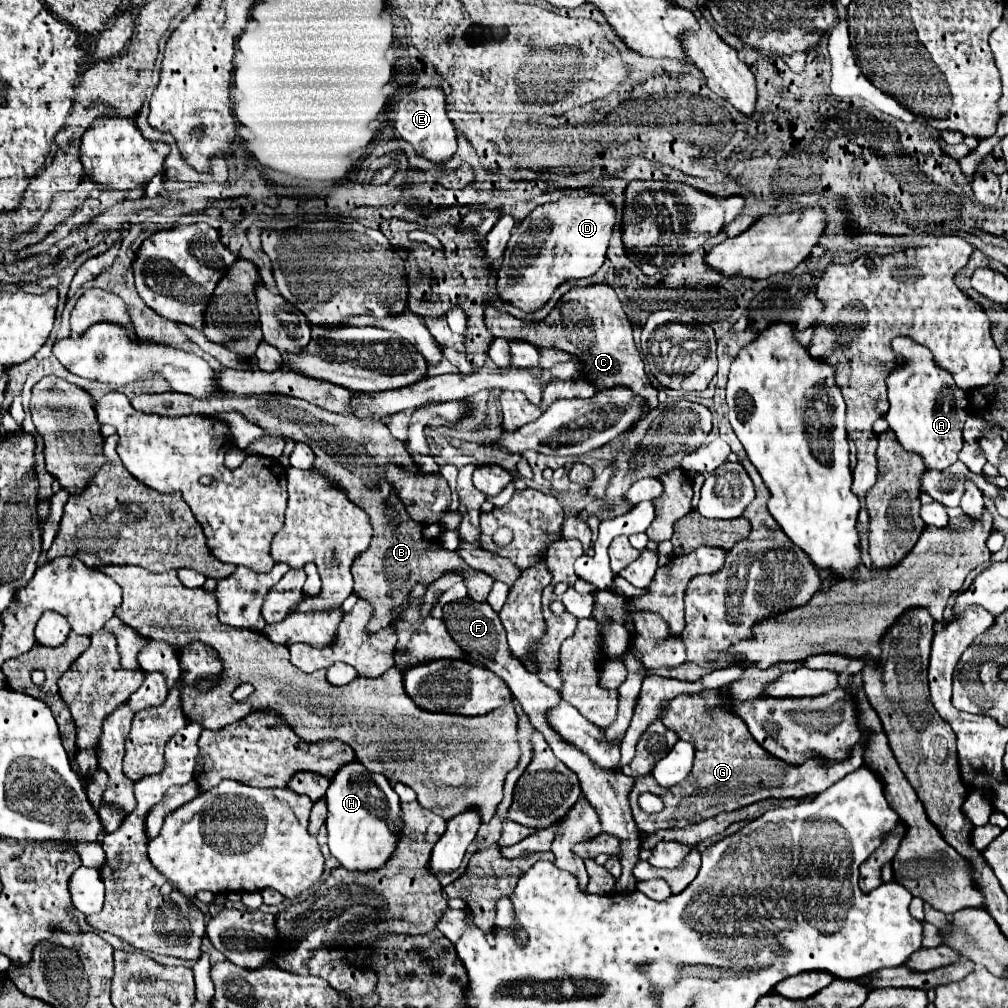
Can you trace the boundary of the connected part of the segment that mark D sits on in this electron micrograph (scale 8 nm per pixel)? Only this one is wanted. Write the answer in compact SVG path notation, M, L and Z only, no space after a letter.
M598 193L536 207L518 227L514 227L514 235L506 245L496 271L498 299L526 313L534 313L552 299L562 283L592 277L606 259L608 241L616 223L614 215L616 209Z

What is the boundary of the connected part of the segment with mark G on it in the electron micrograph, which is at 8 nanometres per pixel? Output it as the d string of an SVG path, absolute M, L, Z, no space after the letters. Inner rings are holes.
M720 689L678 695L670 701L662 723L676 731L684 741L690 741L696 747L696 757L690 775L674 787L660 787L652 775L638 779L634 791L630 793L630 803L636 825L644 833L654 833L668 827L686 827L716 817L722 811L736 811L766 799L802 799L806 795L818 795L862 765L862 741L854 747L846 763L822 763L822 759L806 759L802 767L790 767L788 763L774 759L750 735L746 723L742 723L742 719L732 711ZM644 791L654 793L664 801L664 809L660 813L646 813L638 805L638 797Z

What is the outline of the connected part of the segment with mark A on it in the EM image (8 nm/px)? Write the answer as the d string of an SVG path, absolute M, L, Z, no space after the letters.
M896 337L892 347L908 361L888 379L890 409L886 413L886 421L902 449L920 455L926 469L948 469L958 461L958 453L964 445L962 427L968 407L966 393L954 385L952 375L946 375L932 363L932 355L926 347L918 347L918 343L910 343L906 337Z

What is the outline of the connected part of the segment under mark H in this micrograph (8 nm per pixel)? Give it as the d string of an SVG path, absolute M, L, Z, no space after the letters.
M348 763L334 773L324 799L328 807L328 847L340 865L350 871L382 867L394 853L400 831L400 799L390 781L382 773L368 771L362 763Z

